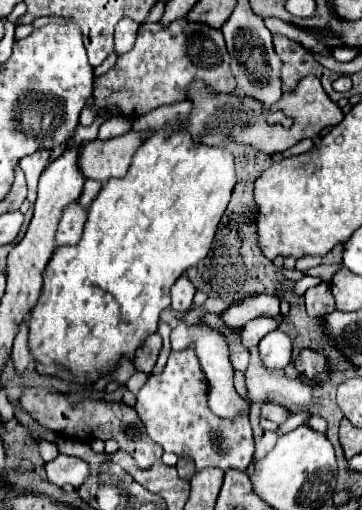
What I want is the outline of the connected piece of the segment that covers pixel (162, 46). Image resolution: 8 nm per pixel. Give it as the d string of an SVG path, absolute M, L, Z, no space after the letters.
M185 16L169 26L141 24L133 50L121 54L109 72L95 78L93 106L83 108L81 124L91 126L99 112L111 106L127 118L139 118L159 106L183 102L195 80L203 80L215 94L229 94L235 90L235 78L229 72L229 54L221 30L189 22Z

